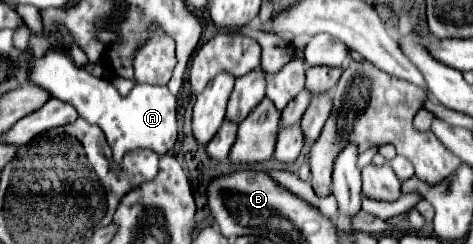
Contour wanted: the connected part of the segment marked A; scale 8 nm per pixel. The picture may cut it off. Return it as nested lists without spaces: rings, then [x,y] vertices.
[[[55,52],[47,54],[43,60],[39,60],[39,64],[35,64],[35,68],[31,68],[31,82],[51,92],[53,98],[71,102],[81,118],[99,126],[105,132],[113,154],[117,156],[123,156],[135,148],[151,148],[163,156],[175,144],[173,126],[177,124],[177,102],[165,86],[137,84],[127,96],[121,96],[109,80],[77,68],[69,56]]]

